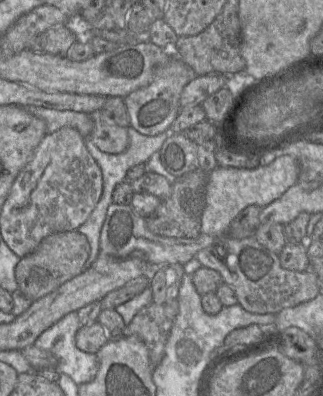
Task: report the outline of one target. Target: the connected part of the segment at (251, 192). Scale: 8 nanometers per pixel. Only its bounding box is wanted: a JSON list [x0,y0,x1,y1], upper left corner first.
[201,155,300,236]

